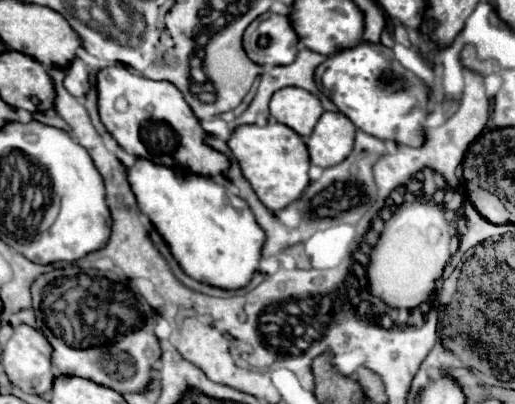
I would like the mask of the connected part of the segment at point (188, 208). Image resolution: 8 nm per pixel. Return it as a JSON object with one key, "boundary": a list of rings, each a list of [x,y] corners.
{"boundary":[[[139,158],[133,168],[129,168],[129,182],[137,196],[141,212],[155,224],[159,234],[171,248],[173,258],[191,278],[211,284],[223,290],[237,290],[251,282],[253,274],[259,270],[261,248],[265,244],[265,230],[257,224],[247,202],[235,194],[231,194],[225,186],[217,184],[211,178],[203,178],[197,174],[187,174],[181,170],[171,170],[165,166],[155,166]]]}

